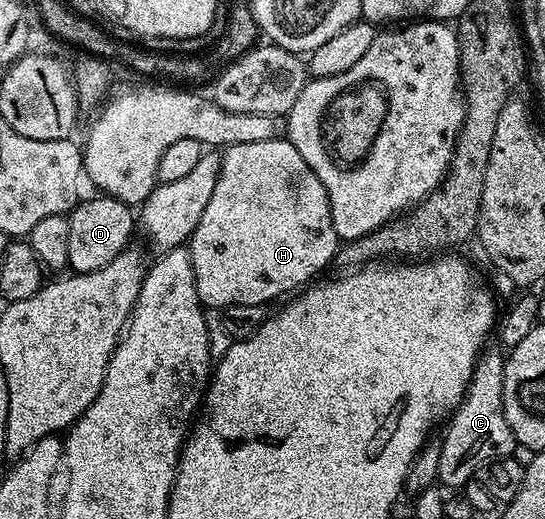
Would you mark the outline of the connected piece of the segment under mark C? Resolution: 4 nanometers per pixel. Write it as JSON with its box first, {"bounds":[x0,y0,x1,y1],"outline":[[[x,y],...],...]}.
{"bounds":[437,345,515,488],"outline":[[[498,345],[487,346],[474,367],[466,396],[462,398],[453,415],[449,416],[445,424],[446,432],[441,432],[440,435],[442,448],[437,482],[443,488],[465,488],[466,484],[471,482],[487,463],[515,454],[514,434],[508,425],[508,417],[504,417],[504,401],[502,400],[505,368],[503,348]]]}

